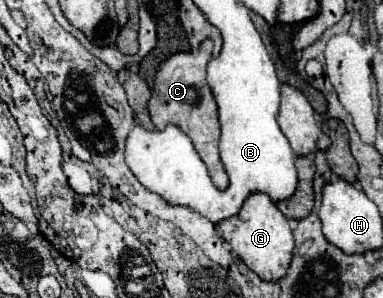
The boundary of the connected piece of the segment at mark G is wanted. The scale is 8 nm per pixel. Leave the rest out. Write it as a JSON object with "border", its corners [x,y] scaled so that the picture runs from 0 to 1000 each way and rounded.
{"border":[[[663,644],[632,685],[627,711],[611,732],[590,732],[564,752],[574,792],[606,826],[606,839],[632,866],[632,879],[663,906],[684,940],[731,940],[762,872],[768,799],[752,732],[726,705],[726,691],[705,671],[700,651]]]}

